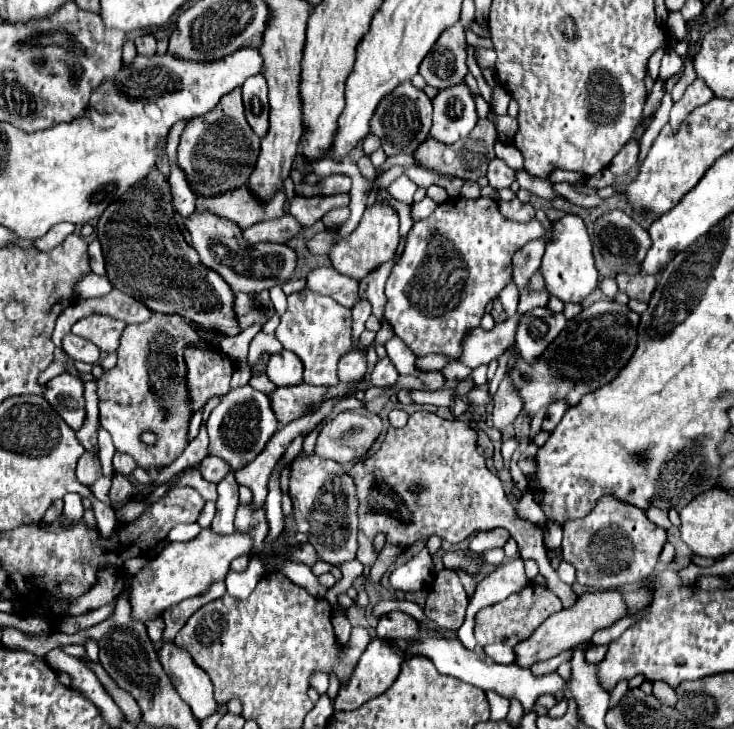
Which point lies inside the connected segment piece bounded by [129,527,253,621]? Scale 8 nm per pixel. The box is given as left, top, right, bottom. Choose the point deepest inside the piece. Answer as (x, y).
(182, 570)

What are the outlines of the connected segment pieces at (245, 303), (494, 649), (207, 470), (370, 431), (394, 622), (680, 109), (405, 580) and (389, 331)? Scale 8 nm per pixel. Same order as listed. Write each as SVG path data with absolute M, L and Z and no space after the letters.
M269 291L261 293L235 293L235 317L241 327L249 325L263 325L271 315L275 313L275 307L271 303Z
M502 643L487 645L484 647L484 652L494 663L509 664L514 661L513 649Z
M207 455L201 463L201 473L207 481L213 481L213 483L219 483L223 477L229 475L229 465L227 461L219 459L219 457L213 457L213 455Z
M351 409L331 419L319 433L315 453L317 457L333 459L337 463L351 463L367 453L381 433L381 419L369 409Z
M391 611L391 613L381 615L381 621L377 625L377 637L387 639L387 641L391 639L415 641L419 633L421 633L419 621L401 611Z
M695 79L695 81L687 87L685 95L683 95L677 103L673 103L671 121L669 121L671 129L673 129L673 131L681 129L681 123L687 119L687 115L689 115L695 107L699 107L699 105L703 105L703 103L709 103L713 97L715 97L713 91L711 91L701 79Z
M421 549L419 553L415 553L407 563L397 565L389 577L389 583L395 591L417 591L427 587L433 581L433 561L431 555Z
M384 321L381 325L380 330L376 333L373 345L384 345L389 339L394 336L395 334L392 327L386 321Z

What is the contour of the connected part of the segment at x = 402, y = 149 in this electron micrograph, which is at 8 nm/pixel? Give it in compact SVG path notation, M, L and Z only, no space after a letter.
M411 81L393 89L377 107L371 119L371 133L381 139L381 147L387 155L399 153L413 153L417 145L421 145L429 137L431 127L431 99L425 95L423 89L417 89Z

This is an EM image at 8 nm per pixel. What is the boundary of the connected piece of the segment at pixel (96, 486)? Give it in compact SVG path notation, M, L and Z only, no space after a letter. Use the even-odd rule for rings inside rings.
M105 475L105 477L101 477L101 479L97 479L89 489L93 491L93 495L97 497L97 499L103 499L105 503L109 503L107 501L107 495L109 495L109 487L111 487L111 481L113 481L113 477L109 477L109 475Z

